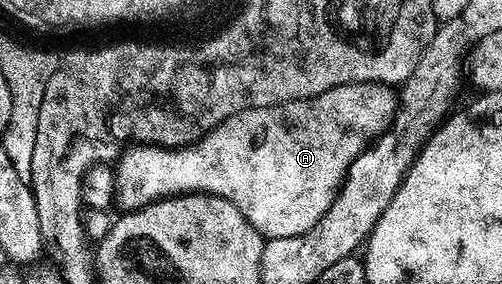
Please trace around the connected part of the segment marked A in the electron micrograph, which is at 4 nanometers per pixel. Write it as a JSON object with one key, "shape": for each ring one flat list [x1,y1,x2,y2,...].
{"shape":[[349,83,310,99,241,111,215,131,209,131,205,139,177,151,153,145,134,149,130,159,117,166,122,171,190,171,190,179,182,179,183,193,217,193,232,201,267,240,296,237,312,229,316,221,328,213,339,187,346,180,346,170,371,141,378,139,391,126,395,106,396,95,389,86]]}

